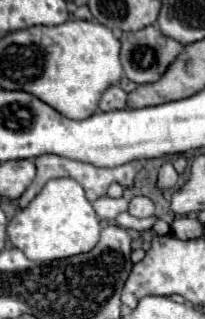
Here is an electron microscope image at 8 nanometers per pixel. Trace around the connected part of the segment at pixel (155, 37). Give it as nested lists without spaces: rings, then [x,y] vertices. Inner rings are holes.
[[[146,26],[138,32],[120,36],[120,60],[126,78],[136,84],[152,84],[164,76],[164,70],[178,58],[184,44],[166,38],[156,26]]]

